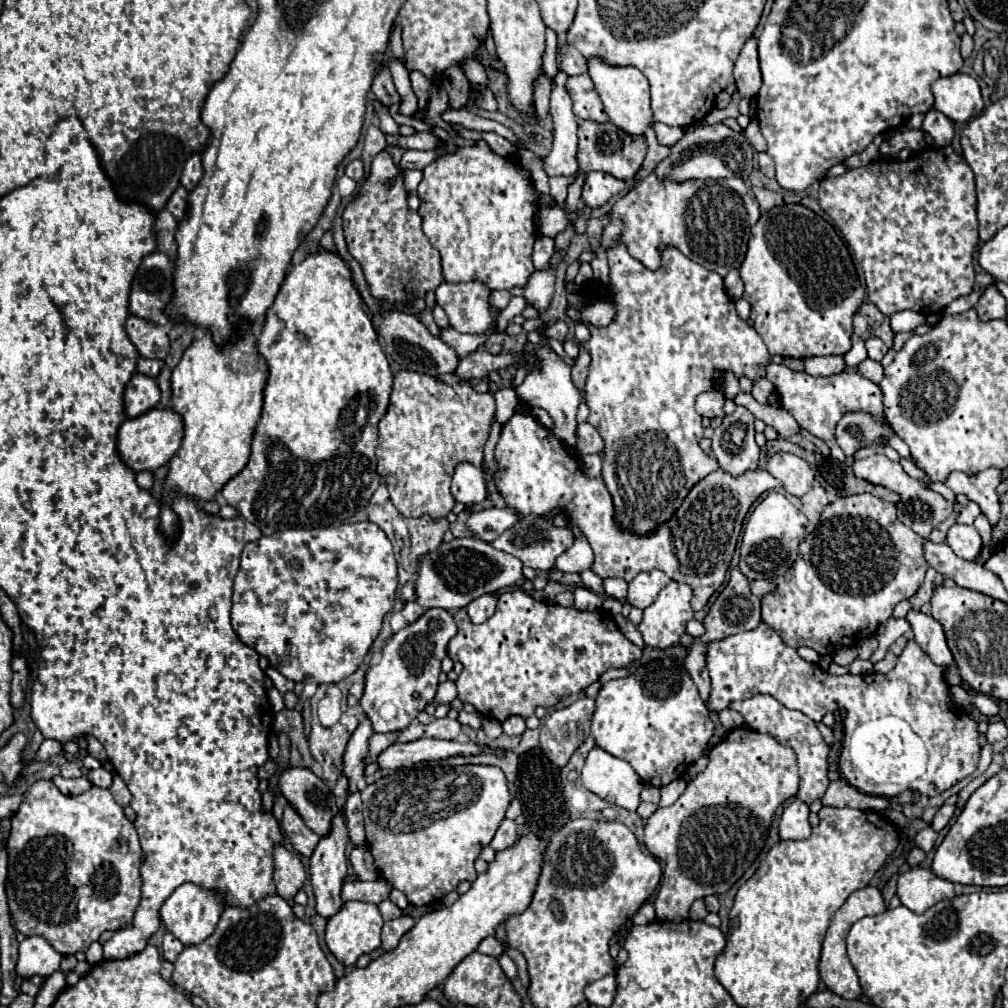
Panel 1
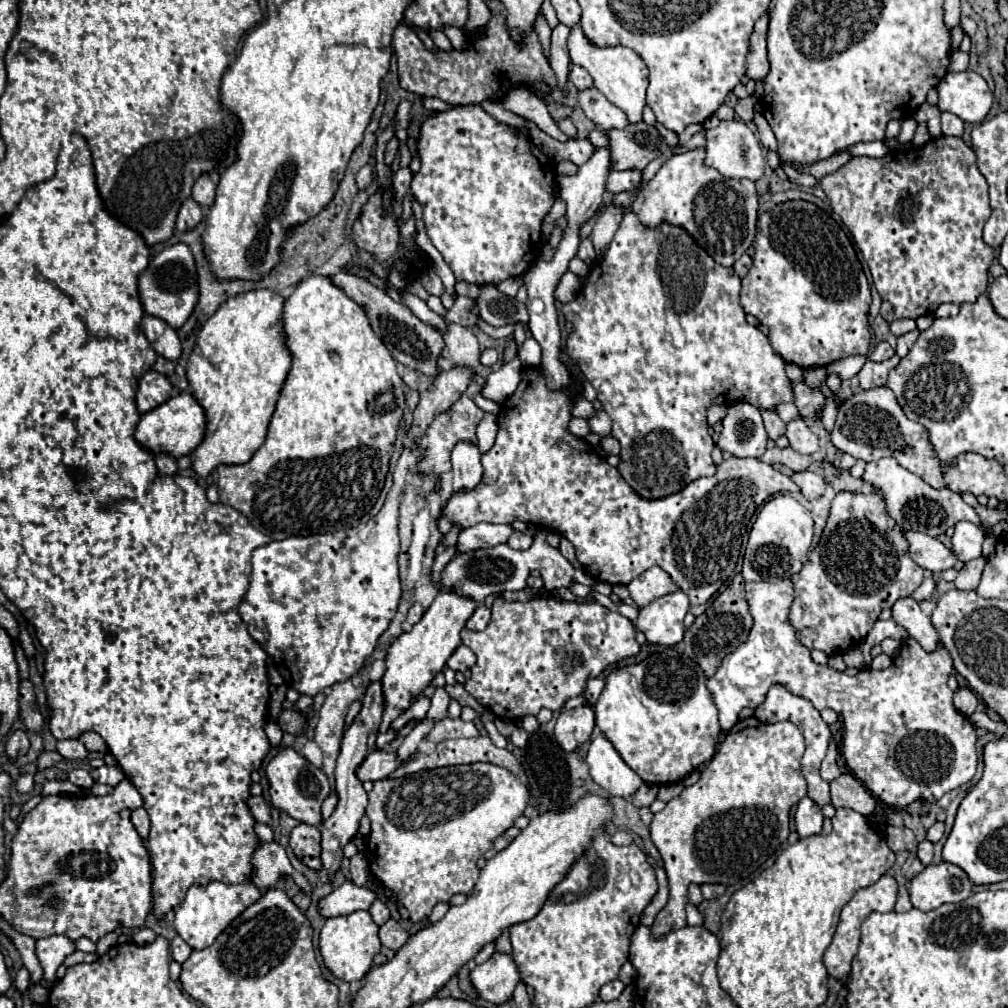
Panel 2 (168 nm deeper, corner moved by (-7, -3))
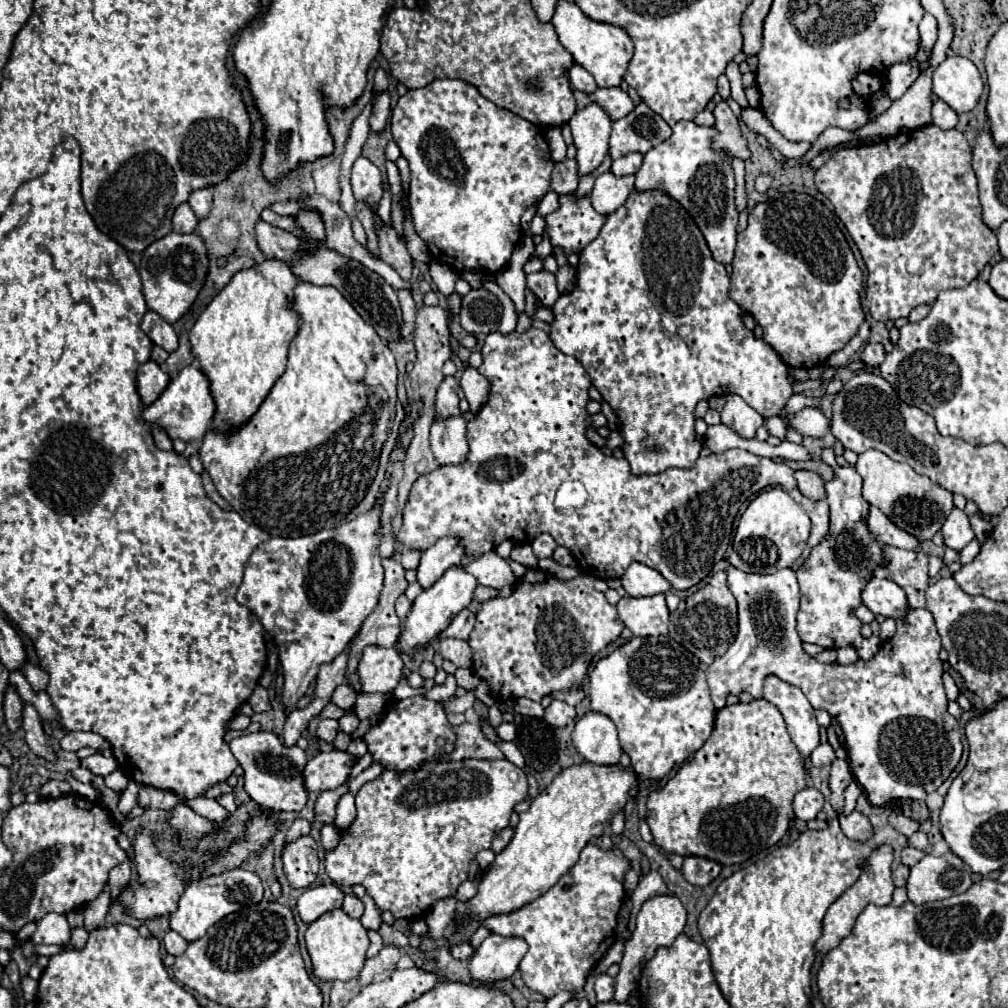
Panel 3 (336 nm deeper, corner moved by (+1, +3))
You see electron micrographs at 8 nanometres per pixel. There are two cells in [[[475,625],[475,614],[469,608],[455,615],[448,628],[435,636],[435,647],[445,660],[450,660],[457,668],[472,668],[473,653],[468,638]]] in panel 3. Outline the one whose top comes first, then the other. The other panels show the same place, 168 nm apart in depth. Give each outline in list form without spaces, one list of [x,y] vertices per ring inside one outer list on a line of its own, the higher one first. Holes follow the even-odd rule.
[[[469,608],[464,609],[455,615],[448,628],[441,630],[435,636],[435,642],[445,638],[456,638],[459,640],[467,640],[472,633],[475,625],[475,614]]]
[[[445,638],[436,642],[435,647],[445,660],[450,660],[457,668],[472,668],[473,653],[467,640]]]

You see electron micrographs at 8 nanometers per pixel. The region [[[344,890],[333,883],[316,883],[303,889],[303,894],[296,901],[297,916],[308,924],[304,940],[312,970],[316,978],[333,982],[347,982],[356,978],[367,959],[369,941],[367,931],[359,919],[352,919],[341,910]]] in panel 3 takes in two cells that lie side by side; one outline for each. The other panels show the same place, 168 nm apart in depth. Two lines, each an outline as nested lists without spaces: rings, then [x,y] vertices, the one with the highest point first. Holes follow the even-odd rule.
[[[316,883],[303,889],[303,894],[296,901],[297,916],[310,925],[325,912],[341,909],[344,895],[343,888],[336,884]]]
[[[341,909],[331,910],[310,923],[307,929],[304,940],[316,978],[328,982],[335,980],[347,982],[358,976],[366,962],[369,947],[366,928],[359,919],[350,918]]]

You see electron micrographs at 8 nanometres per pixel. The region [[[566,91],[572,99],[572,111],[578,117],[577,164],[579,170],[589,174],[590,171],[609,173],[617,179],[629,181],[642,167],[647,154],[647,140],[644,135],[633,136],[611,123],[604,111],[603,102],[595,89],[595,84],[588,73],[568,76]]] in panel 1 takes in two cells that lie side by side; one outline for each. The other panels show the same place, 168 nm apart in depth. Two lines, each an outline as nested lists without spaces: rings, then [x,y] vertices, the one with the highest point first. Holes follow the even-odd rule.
[[[588,73],[568,76],[565,87],[572,99],[572,111],[579,121],[606,123],[609,120],[604,111],[603,102],[595,89],[595,84]]]
[[[580,120],[577,128],[578,149],[577,164],[579,170],[589,174],[590,171],[601,171],[609,173],[617,179],[629,181],[642,167],[643,160],[647,154],[647,140],[644,135],[633,136],[616,127],[611,120],[606,123],[595,123],[595,121]]]

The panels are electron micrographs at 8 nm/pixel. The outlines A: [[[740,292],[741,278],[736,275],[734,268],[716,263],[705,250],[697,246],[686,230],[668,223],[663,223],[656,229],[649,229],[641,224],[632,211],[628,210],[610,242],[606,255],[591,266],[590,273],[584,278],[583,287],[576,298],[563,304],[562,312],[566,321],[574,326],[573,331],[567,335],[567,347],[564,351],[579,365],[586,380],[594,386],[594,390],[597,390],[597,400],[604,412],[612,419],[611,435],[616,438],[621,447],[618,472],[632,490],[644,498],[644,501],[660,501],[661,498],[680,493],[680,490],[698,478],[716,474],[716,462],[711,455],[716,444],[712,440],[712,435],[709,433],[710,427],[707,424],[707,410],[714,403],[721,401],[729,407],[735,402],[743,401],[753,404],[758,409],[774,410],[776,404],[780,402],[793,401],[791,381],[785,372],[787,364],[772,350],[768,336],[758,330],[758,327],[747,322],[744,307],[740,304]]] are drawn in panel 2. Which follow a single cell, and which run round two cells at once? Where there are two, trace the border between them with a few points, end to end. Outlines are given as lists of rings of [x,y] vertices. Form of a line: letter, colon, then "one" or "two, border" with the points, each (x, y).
A: one

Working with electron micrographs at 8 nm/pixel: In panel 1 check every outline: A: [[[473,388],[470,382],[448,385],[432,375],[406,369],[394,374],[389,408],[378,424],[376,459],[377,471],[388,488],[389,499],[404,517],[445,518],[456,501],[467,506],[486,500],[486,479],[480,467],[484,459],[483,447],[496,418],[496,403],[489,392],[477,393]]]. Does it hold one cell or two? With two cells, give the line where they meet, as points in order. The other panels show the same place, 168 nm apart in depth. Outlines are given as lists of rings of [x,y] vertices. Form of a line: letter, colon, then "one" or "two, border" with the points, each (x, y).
A: two, border (479, 467), (471, 462), (462, 461), (454, 468), (449, 490), (455, 502)

